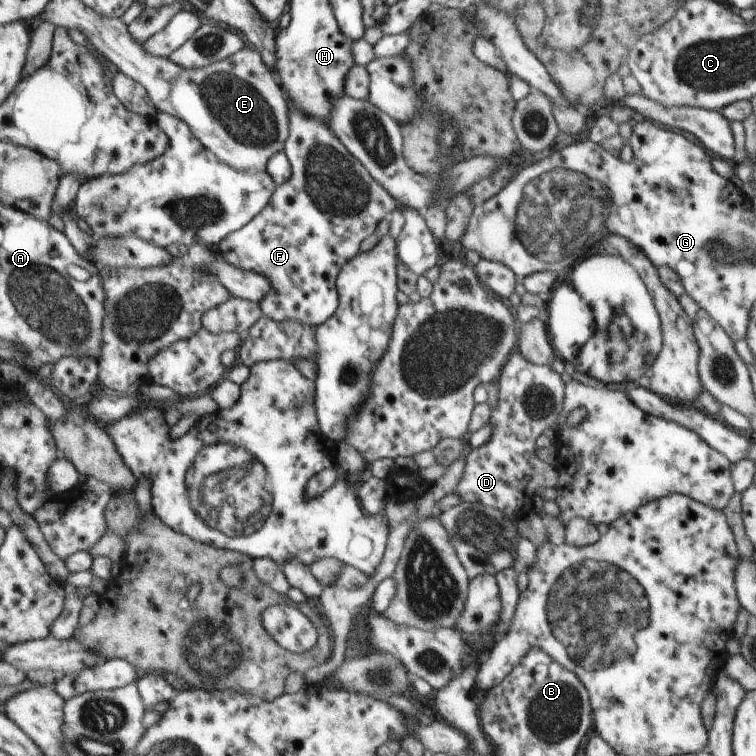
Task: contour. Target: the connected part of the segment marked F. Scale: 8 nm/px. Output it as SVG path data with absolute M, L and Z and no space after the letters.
M285 90L285 100L289 108L289 138L285 142L285 154L291 162L293 176L277 186L268 207L264 209L242 230L233 232L223 240L216 251L221 253L223 261L237 268L261 274L271 282L271 290L261 300L264 317L276 322L297 320L301 324L317 327L324 324L334 313L338 304L335 280L341 268L357 254L359 244L374 234L377 222L391 212L393 198L387 189L368 173L368 170L352 156L330 131L326 122L315 120L297 108Z

